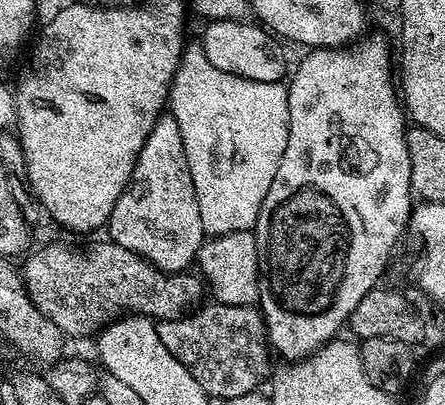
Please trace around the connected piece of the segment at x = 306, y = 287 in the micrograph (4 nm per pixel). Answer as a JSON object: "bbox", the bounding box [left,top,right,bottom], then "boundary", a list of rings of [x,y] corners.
{"bbox":[253,35,413,361],"boundary":[[[375,35],[372,39],[364,38],[362,41],[356,42],[354,45],[348,45],[346,47],[316,47],[308,50],[307,55],[299,64],[294,64],[293,70],[290,72],[289,80],[286,84],[287,88],[287,100],[289,101],[289,141],[285,145],[285,153],[281,157],[281,161],[277,165],[277,169],[273,173],[269,186],[266,188],[267,196],[263,199],[263,204],[259,207],[259,216],[255,219],[255,225],[253,225],[253,232],[256,237],[257,253],[259,254],[259,294],[257,298],[257,306],[263,316],[263,322],[267,325],[267,341],[272,352],[275,351],[287,361],[306,360],[308,356],[313,355],[320,347],[325,343],[331,342],[340,334],[339,331],[344,330],[345,324],[350,320],[353,309],[357,309],[357,301],[361,301],[361,297],[365,297],[365,293],[376,290],[379,278],[383,275],[383,270],[387,267],[387,262],[391,259],[391,254],[395,251],[395,242],[399,239],[399,234],[404,234],[407,221],[411,216],[413,210],[413,192],[410,181],[410,153],[407,148],[407,131],[405,126],[403,127],[403,119],[405,123],[405,111],[401,106],[400,96],[397,94],[397,83],[393,78],[393,67],[391,71],[391,51],[387,48],[387,43],[381,36]]]}

